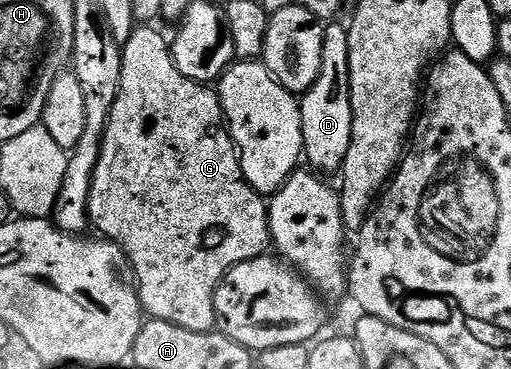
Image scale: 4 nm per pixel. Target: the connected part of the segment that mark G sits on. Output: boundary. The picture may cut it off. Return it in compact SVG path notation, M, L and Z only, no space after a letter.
M138 26L135 27L134 32L128 38L128 42L122 45L122 73L120 74L120 94L116 98L116 102L112 106L110 111L110 117L108 118L108 126L106 127L106 133L104 134L104 142L102 143L102 153L98 159L98 165L94 171L94 181L92 182L92 190L90 191L90 222L96 229L99 228L101 235L105 239L118 245L119 249L130 259L130 264L134 267L134 276L138 279L136 283L136 291L138 293L138 299L142 302L145 315L147 317L163 320L164 322L172 322L176 326L180 326L184 330L196 330L197 332L213 332L216 328L216 321L214 318L214 295L216 290L220 286L220 282L228 274L228 270L232 270L240 262L245 260L251 260L257 256L263 255L271 247L272 241L270 239L270 214L268 211L267 201L260 195L260 193L250 185L242 177L242 161L240 159L240 153L235 145L233 136L230 135L229 127L224 123L224 117L222 114L222 102L218 98L217 91L213 87L205 84L197 84L192 82L192 78L184 78L184 74L180 74L180 70L176 70L176 62L174 61L174 55L170 52L171 41L166 40L160 33L154 29L154 26Z

